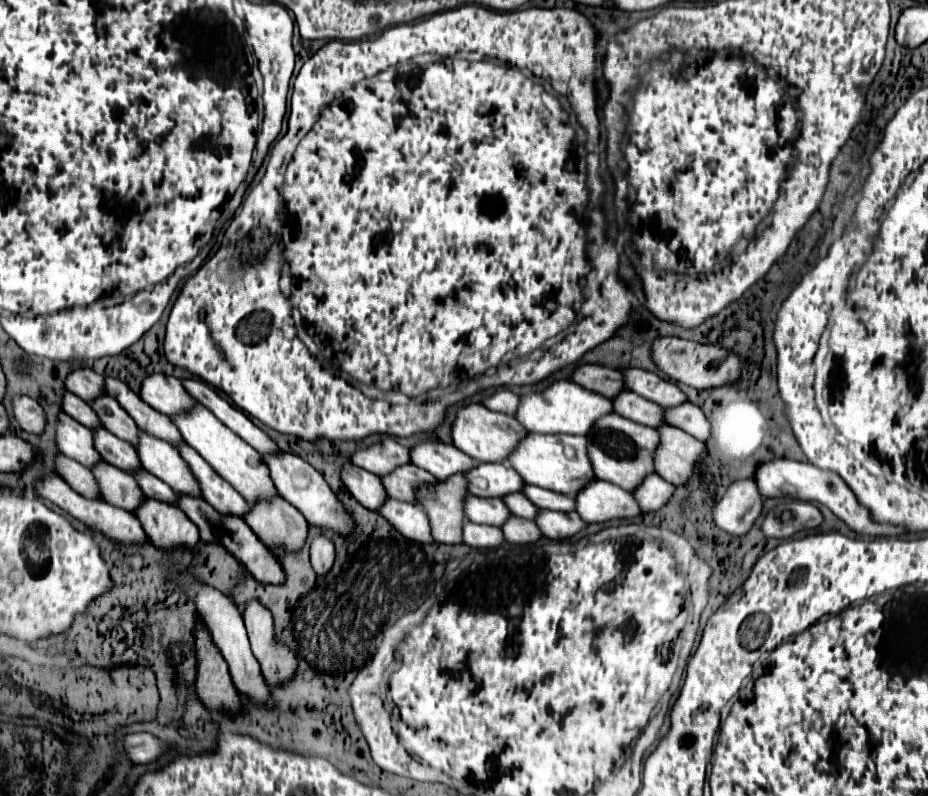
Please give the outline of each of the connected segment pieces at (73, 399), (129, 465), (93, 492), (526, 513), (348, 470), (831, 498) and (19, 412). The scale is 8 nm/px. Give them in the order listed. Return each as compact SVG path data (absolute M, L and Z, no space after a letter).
M74 393L64 395L64 413L68 413L72 419L80 421L82 425L88 425L88 429L96 429L96 425L100 425L100 419L92 411L92 407L88 403L84 403L80 397L76 397Z
M106 429L94 431L94 443L104 461L108 461L110 465L116 465L118 469L124 469L126 473L128 469L136 469L136 465L140 465L140 459L136 457L136 449L132 449L130 443L118 439Z
M60 455L56 459L58 471L62 475L62 479L72 485L72 489L76 489L80 495L84 497L100 497L100 489L96 489L96 481L92 477L92 471L80 463L76 463L74 459L68 459L66 455Z
M514 493L514 495L504 497L504 503L510 507L510 511L512 511L516 517L522 517L522 519L534 521L536 513L540 513L540 509L534 507L526 497L522 497L522 493Z
M352 463L344 465L342 469L342 481L348 487L348 491L368 509L378 511L378 505L388 499L388 493L384 493L384 485L378 475L368 473L366 469L360 469Z
M774 459L770 463L762 463L756 469L756 483L764 499L768 497L790 497L790 499L802 499L802 501L816 501L826 505L836 517L840 517L852 531L868 537L890 537L890 535L902 535L908 533L902 525L878 525L872 521L872 513L864 509L856 501L856 495L848 489L846 481L840 479L838 473L828 473L826 469L816 469L812 463L800 463L800 461L790 461L790 459Z
M14 397L14 419L16 423L32 433L32 435L42 435L46 427L46 413L42 405L30 397Z

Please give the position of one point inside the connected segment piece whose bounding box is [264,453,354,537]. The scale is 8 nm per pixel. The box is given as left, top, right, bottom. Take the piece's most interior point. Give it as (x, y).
(299, 483)

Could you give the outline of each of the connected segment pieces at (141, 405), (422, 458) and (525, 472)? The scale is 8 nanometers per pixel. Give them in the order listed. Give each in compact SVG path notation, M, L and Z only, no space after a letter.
M106 379L106 389L110 397L114 397L126 409L128 415L132 415L132 419L140 429L152 433L152 437L160 437L162 441L168 441L174 447L176 441L184 441L178 427L170 421L170 417L158 413L148 403L140 401L140 397L132 389L128 389L126 383L118 379Z
M418 443L414 449L410 449L412 463L430 471L436 479L444 481L444 477L452 477L456 473L466 473L476 465L472 457L466 453L460 453L454 445L444 443Z
M530 433L516 451L508 457L510 467L514 467L522 479L528 485L536 485L542 489L550 489L556 493L572 495L584 481L594 481L596 475L592 473L592 463L588 461L588 447L586 447L586 437L578 435L540 435L540 433Z

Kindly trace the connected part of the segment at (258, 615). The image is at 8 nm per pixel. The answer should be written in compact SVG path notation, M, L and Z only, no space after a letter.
M250 601L244 607L244 623L250 637L252 653L258 659L266 681L276 687L288 683L298 669L296 653L288 645L280 645L272 637L272 615L258 601Z

